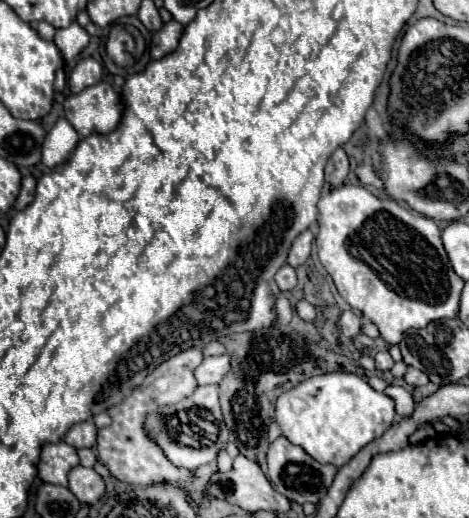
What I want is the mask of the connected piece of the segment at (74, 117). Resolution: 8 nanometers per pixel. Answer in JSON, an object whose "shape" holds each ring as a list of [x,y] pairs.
{"shape":[[[98,82],[68,96],[64,100],[64,114],[80,136],[110,134],[122,120],[124,104],[112,84]]]}

